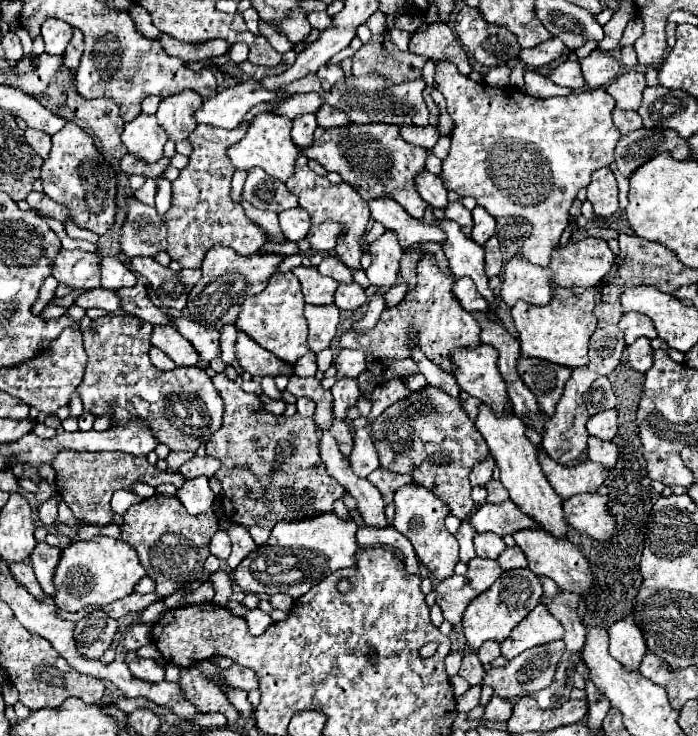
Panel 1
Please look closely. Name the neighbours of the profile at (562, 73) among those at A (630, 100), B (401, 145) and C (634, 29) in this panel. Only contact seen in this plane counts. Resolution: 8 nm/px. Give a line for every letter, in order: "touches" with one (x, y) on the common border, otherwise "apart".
A: apart
B: apart
C: apart

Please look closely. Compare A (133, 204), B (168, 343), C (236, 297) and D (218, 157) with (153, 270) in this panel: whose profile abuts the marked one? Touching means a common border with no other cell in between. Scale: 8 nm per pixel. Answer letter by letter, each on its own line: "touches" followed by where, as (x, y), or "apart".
A: touches (142, 256)
B: apart
C: touches (193, 286)
D: touches (190, 268)

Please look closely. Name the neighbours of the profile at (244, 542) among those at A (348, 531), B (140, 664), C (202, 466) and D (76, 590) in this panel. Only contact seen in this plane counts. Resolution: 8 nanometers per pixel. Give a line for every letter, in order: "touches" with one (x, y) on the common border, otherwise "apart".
A: touches (243, 558)
B: apart
C: apart
D: apart

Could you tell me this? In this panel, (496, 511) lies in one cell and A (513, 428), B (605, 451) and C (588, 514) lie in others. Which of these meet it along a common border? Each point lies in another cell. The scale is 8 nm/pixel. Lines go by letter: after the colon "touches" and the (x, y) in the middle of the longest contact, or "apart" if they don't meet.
A: touches (526, 513)
B: apart
C: apart

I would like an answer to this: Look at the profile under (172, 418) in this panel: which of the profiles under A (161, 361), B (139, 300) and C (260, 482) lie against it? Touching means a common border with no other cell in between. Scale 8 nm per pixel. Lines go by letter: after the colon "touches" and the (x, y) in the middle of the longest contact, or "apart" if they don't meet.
A: touches (155, 365)
B: touches (137, 317)
C: touches (223, 408)

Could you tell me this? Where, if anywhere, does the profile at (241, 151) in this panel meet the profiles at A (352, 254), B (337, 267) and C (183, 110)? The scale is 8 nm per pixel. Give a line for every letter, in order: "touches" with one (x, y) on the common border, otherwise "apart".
A: touches (293, 169)
B: apart
C: apart

